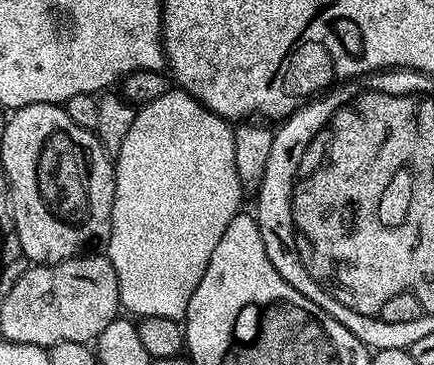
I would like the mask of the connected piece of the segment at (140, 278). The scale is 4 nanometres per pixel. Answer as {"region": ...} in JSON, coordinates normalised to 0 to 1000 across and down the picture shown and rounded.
{"region":[[[389,241],[376,260],[334,282],[311,310],[304,351],[295,351],[295,373],[286,373],[286,395],[276,395],[276,416],[263,444],[263,556],[249,704],[258,734],[267,734],[267,767],[276,778],[279,847],[300,866],[318,860],[320,874],[350,866],[378,866],[387,877],[426,874],[433,822],[442,822],[442,800],[452,800],[452,778],[461,778],[461,756],[470,756],[470,734],[479,734],[479,712],[488,712],[488,690],[498,690],[498,668],[507,668],[516,625],[525,625],[525,614],[535,614],[539,595],[551,586],[555,564],[548,562],[555,559],[558,540],[562,523],[553,504],[553,482],[544,482],[539,345],[523,326],[498,318],[479,296],[463,290],[440,258],[408,241]]]}

